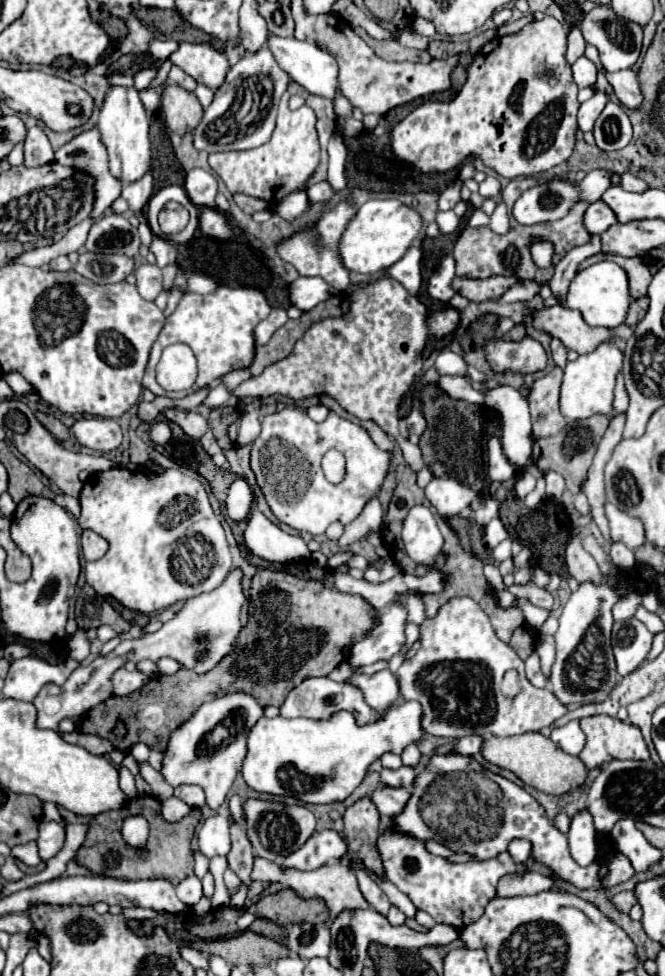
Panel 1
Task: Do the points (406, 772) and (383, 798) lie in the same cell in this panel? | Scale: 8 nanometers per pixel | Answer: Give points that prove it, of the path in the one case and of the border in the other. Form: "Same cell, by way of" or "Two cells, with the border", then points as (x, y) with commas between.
Two cells, with the border (382, 786), (394, 788), (412, 788)

